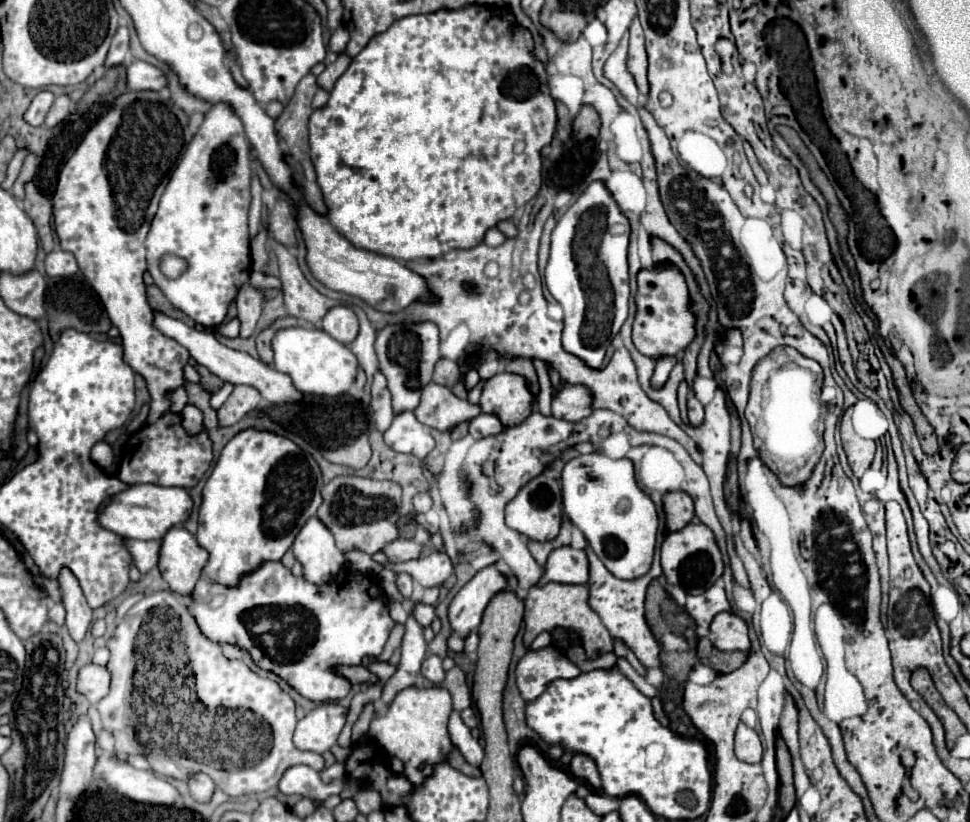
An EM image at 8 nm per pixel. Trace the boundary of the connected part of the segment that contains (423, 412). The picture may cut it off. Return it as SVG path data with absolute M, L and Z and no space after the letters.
M429 384L423 390L421 404L417 406L417 420L429 428L449 432L461 422L467 422L481 414L479 406L457 398L447 386Z

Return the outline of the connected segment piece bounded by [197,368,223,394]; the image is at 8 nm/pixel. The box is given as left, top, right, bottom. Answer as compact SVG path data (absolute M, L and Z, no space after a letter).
M197 368L197 372L199 372L199 384L207 390L207 392L217 392L221 386L223 386L223 382L215 376L215 374L211 374L207 368Z

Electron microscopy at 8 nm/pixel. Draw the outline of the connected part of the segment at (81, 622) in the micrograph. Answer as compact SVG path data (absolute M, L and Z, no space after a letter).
M61 568L59 584L61 584L61 592L63 592L63 606L67 612L67 620L65 620L67 630L75 642L81 642L85 632L91 626L93 610L89 608L77 578L73 576L73 572L69 568Z

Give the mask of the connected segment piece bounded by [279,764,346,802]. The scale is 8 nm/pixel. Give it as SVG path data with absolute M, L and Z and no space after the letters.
M305 764L291 766L285 770L285 774L279 780L279 792L283 794L301 794L311 800L323 802L327 796L339 795L346 784L346 779L335 780L329 784L323 784L317 770Z

